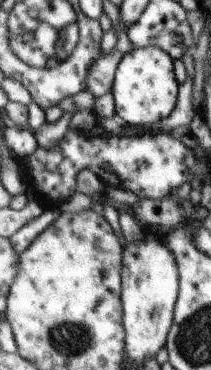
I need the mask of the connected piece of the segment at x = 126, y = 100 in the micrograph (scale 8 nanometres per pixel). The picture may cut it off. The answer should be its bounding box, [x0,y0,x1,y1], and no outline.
[109,47,176,126]

